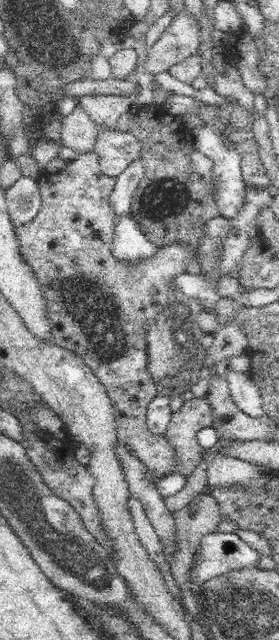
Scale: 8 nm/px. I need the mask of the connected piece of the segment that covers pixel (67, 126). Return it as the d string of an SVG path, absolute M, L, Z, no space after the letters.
M76 105L70 115L61 119L60 142L76 153L85 154L93 151L96 135L96 124L79 105Z

